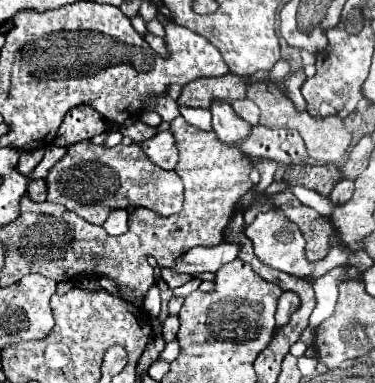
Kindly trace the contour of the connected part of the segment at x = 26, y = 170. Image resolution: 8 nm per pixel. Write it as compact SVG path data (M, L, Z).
M43 149L23 151L23 153L21 153L21 159L19 159L19 171L21 171L23 175L29 175L29 173L39 165L41 159L43 159Z

